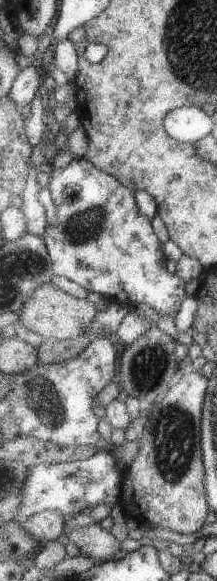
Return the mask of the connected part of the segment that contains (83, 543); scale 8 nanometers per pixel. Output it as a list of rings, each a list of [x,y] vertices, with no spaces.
[[[94,523],[92,526],[74,528],[68,535],[69,540],[75,543],[81,554],[97,562],[113,561],[113,558],[122,556],[121,542],[108,531],[107,524]]]

